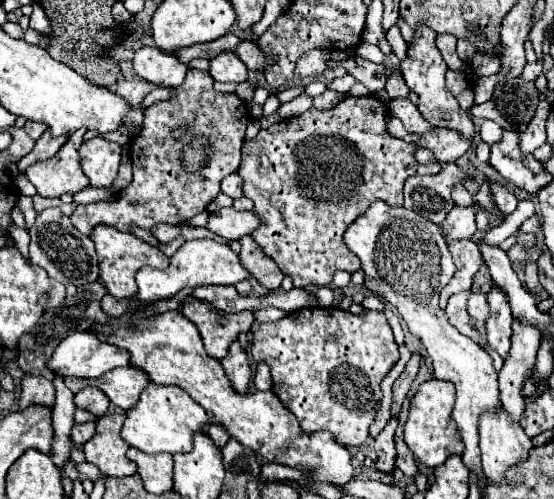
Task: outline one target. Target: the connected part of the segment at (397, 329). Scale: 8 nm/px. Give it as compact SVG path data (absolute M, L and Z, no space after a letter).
M385 309L385 317L387 317L387 321L389 321L389 325L391 325L393 333L395 333L395 341L397 341L397 343L403 343L403 329L401 329L399 317L397 317L395 313L391 313L389 309Z

